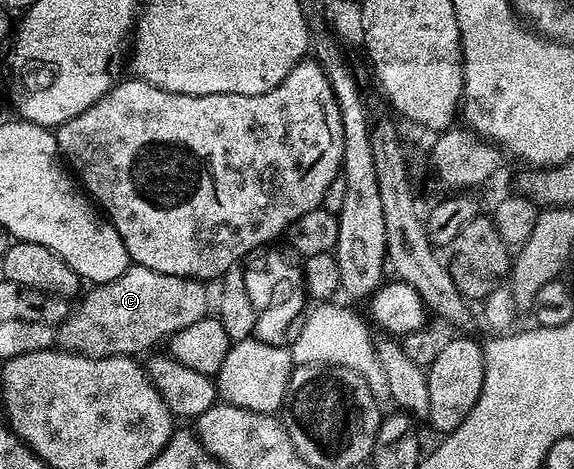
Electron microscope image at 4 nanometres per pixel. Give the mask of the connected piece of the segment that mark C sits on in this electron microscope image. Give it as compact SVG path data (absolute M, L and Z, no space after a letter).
M129 264L128 270L118 279L105 285L92 285L91 288L79 298L80 306L73 308L68 318L58 327L59 348L70 353L86 355L87 357L130 357L135 358L136 353L147 354L160 340L170 339L182 327L190 327L190 323L198 323L198 319L209 316L208 309L209 286L203 281L195 281L192 277L179 277L178 275L162 275L162 271L150 271L150 267Z

